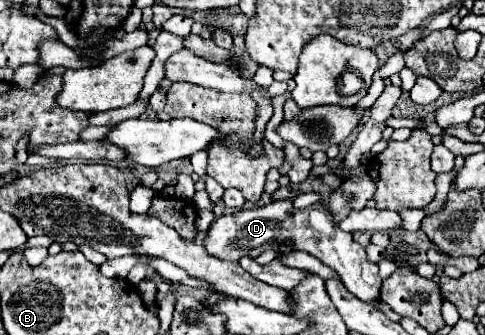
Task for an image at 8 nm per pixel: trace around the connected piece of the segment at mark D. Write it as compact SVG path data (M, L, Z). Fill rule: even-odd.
M277 200L267 206L243 208L235 214L223 214L215 218L215 222L205 232L205 248L211 256L237 262L243 256L257 258L263 250L269 250L269 248L277 250L277 240L285 240L285 236L293 236L293 240L297 240L297 250L309 252L311 256L319 258L325 266L335 270L343 280L343 286L353 296L373 306L381 302L381 296L379 296L381 278L379 278L377 264L371 264L367 260L365 248L357 244L349 232L341 230L334 224L332 215L319 204L313 204L311 208L295 210L293 202Z

